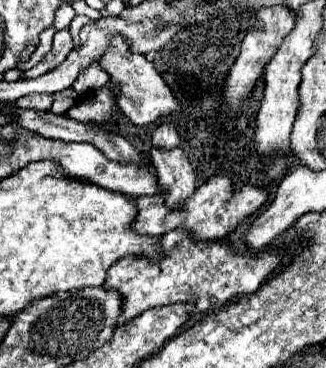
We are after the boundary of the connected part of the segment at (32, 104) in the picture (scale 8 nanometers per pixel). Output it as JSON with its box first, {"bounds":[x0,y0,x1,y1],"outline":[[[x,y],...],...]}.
{"bounds":[16,95,52,111],"outline":[[[26,95],[26,97],[20,97],[16,101],[16,107],[22,107],[22,109],[34,109],[34,111],[48,111],[50,105],[52,105],[52,95]]]}

